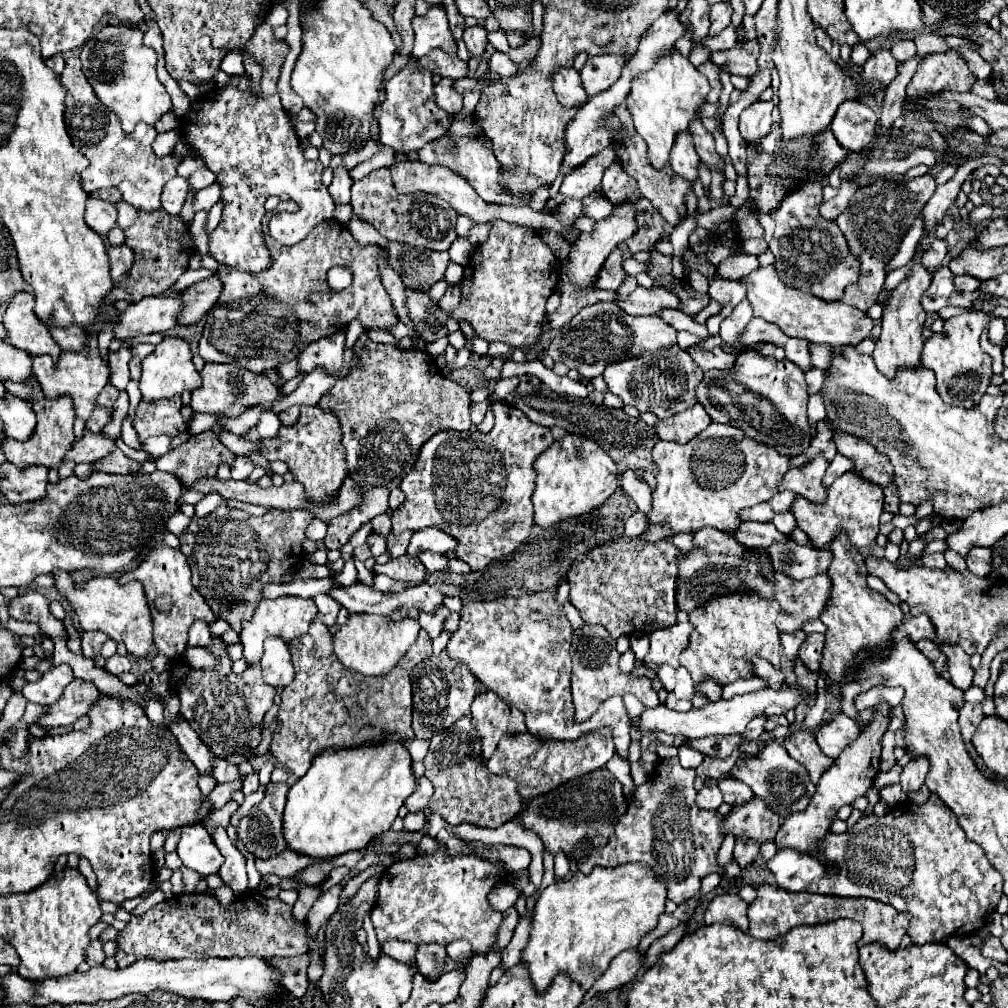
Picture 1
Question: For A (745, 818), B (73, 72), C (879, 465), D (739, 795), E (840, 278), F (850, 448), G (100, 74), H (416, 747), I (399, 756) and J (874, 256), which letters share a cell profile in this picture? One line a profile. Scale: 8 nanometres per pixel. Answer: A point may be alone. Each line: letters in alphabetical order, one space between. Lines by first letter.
A
B
C F
D
E
G
H
I
J

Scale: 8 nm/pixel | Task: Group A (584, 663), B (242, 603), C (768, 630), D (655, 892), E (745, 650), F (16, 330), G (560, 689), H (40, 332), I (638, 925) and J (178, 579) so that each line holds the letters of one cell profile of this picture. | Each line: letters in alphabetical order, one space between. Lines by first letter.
A
B
C E
D I
F H
G
J

